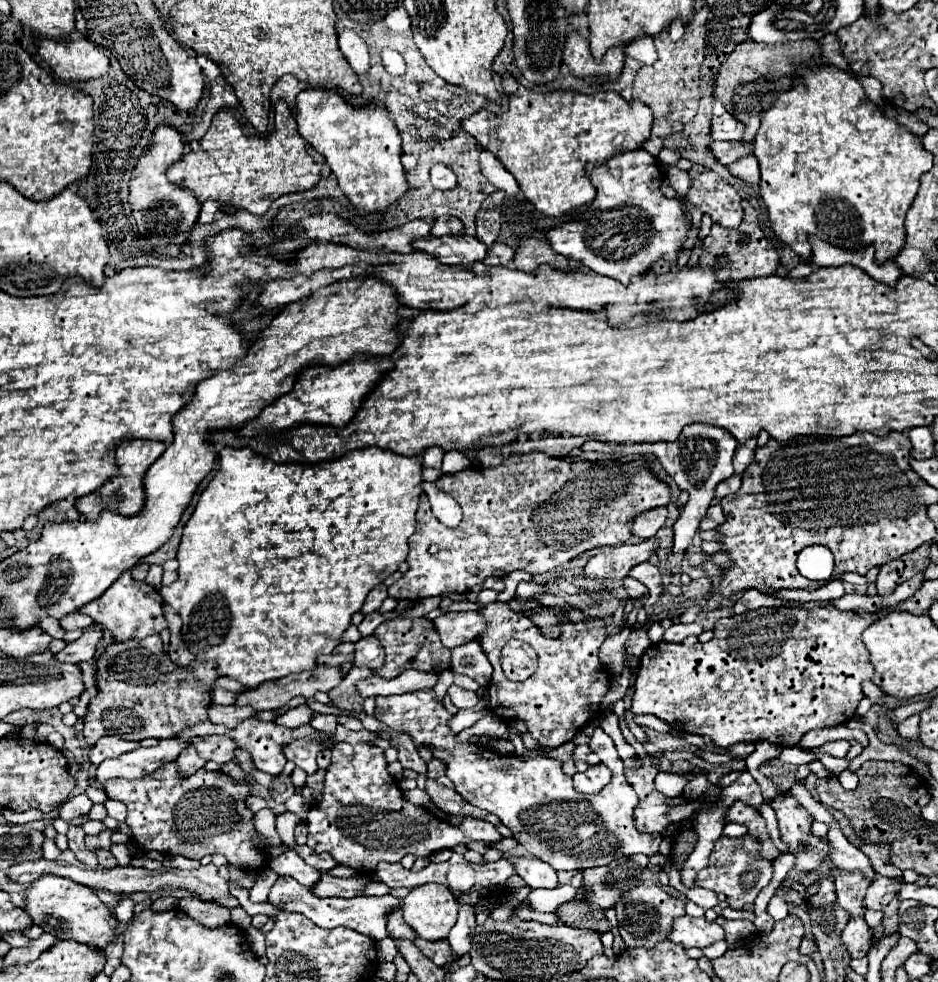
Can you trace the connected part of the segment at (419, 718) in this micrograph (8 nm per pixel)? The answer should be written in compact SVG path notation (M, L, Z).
M434 690L376 698L374 710L374 716L388 728L410 734L416 746L428 746L434 758L446 766L446 776L456 784L458 794L470 804L496 814L532 856L548 862L554 870L586 870L610 864L614 856L652 856L658 852L662 836L640 834L634 828L632 812L638 798L624 776L624 766L614 742L602 728L595 728L589 746L577 745L570 758L584 760L592 751L612 772L610 784L602 792L586 796L572 788L572 778L562 772L563 762L560 760L544 756L500 756L486 746L458 742L448 726L450 714L452 712L444 708Z

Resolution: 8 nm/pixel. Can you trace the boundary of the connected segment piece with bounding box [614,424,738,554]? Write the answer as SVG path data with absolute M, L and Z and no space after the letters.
M690 424L680 432L678 440L674 440L674 442L656 442L656 444L627 443L615 447L614 452L621 458L642 455L642 452L656 454L658 460L662 462L664 470L668 472L668 476L678 484L678 488L686 490L690 494L686 506L682 508L682 514L680 514L678 522L674 524L674 552L676 554L682 554L690 546L694 534L698 532L698 524L700 524L702 516L706 514L708 506L716 498L714 496L716 486L722 480L726 480L726 478L730 478L734 474L732 456L734 456L736 446L738 446L736 438L728 430L724 430L720 426Z

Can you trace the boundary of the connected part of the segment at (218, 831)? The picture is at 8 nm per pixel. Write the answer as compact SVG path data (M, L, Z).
M176 762L162 764L158 770L138 780L112 778L104 782L108 798L128 806L126 824L142 850L180 854L196 860L206 854L222 854L232 866L254 872L264 866L266 858L252 842L256 832L254 818L244 802L250 788L246 780L236 782L228 774L208 772L204 768L190 776L182 776Z

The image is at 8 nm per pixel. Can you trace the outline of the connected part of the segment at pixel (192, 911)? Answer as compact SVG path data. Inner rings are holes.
M192 896L180 900L180 910L184 910L190 918L206 926L222 926L230 922L228 908L222 908L220 904L202 904L202 900L192 898Z

